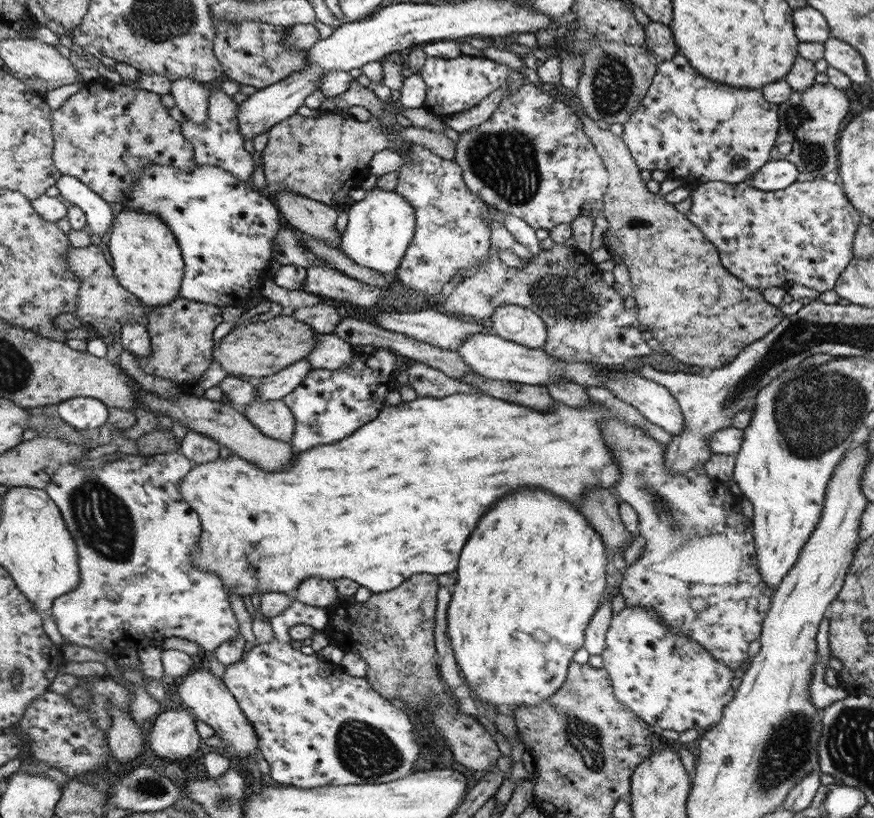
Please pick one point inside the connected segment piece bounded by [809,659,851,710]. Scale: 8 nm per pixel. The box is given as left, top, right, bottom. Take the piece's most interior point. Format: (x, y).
(822, 695)

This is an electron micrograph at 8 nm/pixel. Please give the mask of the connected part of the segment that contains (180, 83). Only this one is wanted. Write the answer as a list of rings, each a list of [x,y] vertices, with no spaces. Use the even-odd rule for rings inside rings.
[[[180,78],[171,82],[170,93],[179,108],[190,123],[204,123],[208,120],[210,92],[204,88],[204,83],[192,78]]]

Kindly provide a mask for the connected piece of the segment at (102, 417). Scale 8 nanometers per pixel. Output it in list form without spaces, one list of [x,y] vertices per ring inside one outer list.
[[[71,398],[55,405],[55,408],[64,422],[84,432],[86,428],[100,428],[108,420],[108,408],[98,398]]]

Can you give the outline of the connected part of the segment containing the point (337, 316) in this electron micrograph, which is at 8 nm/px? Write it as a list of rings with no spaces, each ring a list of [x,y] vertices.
[[[325,301],[316,306],[303,306],[294,312],[298,321],[314,328],[320,334],[330,334],[343,319],[343,312],[335,303]]]

